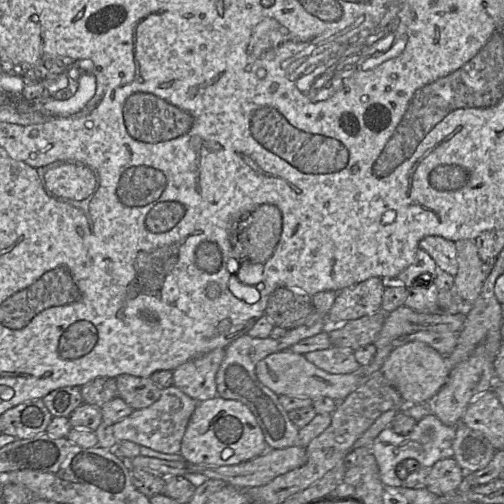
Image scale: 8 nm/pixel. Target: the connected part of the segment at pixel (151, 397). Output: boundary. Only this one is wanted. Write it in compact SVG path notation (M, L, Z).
M119 375L116 378L118 397L134 410L146 408L156 402L163 389L157 387L149 377Z

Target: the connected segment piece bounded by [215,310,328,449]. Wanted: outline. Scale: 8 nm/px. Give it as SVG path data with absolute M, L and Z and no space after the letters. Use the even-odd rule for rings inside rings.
M313 310L302 325L288 330L287 334L281 339L253 338L246 334L237 338L225 348L225 356L215 378L217 396L240 401L250 409L263 432L268 449L297 446L299 428L290 421L288 412L280 403L278 395L259 381L255 373L256 365L268 355L290 350L290 347L294 344L315 336L327 328L327 318Z

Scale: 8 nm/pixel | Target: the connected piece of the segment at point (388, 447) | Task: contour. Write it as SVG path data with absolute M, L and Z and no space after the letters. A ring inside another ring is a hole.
M431 401L418 405L406 405L400 412L417 421L413 430L407 435L399 435L392 430L391 426L387 427L375 438L370 447L378 464L382 484L394 487L404 486L404 481L399 479L396 474L397 465L404 460L415 459L422 467L431 468L439 460L453 458L453 441L456 435L456 426L443 424L432 413Z

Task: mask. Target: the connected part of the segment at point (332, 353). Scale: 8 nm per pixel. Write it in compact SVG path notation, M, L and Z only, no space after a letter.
M331 346L304 354L306 360L330 374L350 374L361 365L357 362L354 351L350 348Z

